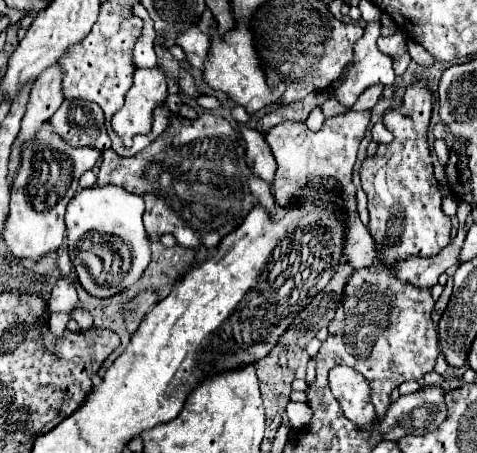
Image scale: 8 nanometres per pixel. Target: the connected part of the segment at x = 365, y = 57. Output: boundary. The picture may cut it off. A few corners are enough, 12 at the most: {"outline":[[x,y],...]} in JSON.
{"outline":[[368,23],[352,63],[330,87],[348,109],[364,89],[394,83],[393,60]]}

